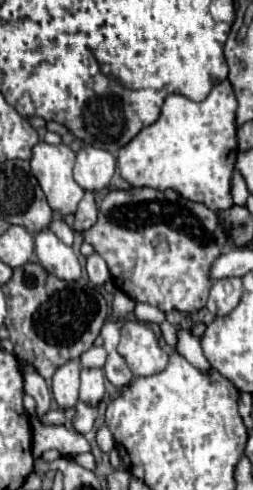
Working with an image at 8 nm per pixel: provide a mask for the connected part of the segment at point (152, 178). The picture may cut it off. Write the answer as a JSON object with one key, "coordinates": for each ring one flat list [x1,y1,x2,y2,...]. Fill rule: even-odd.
{"coordinates":[[229,79,217,83,201,103,187,101,183,95,167,95,159,119,119,149,117,167,121,177,133,187,171,187,213,211,229,209,233,205,231,175,237,159,235,111,237,99]]}

